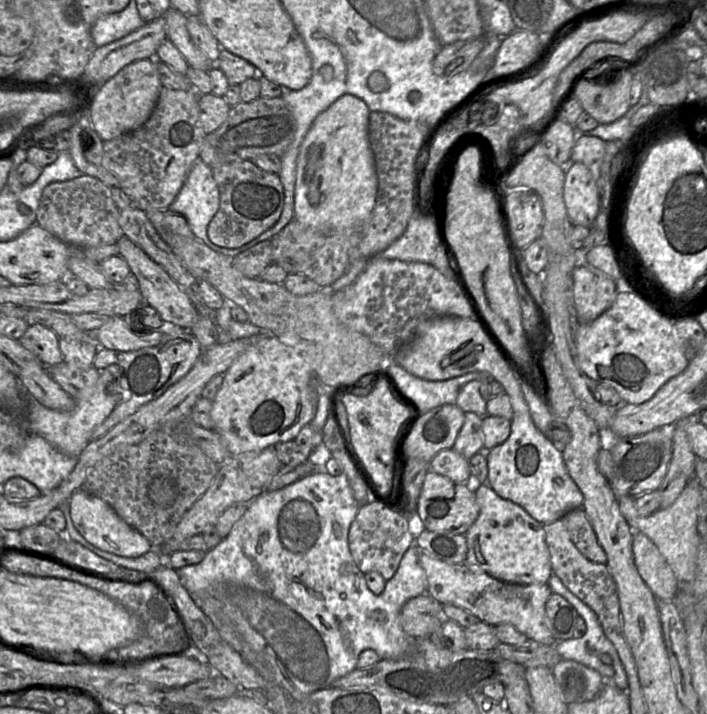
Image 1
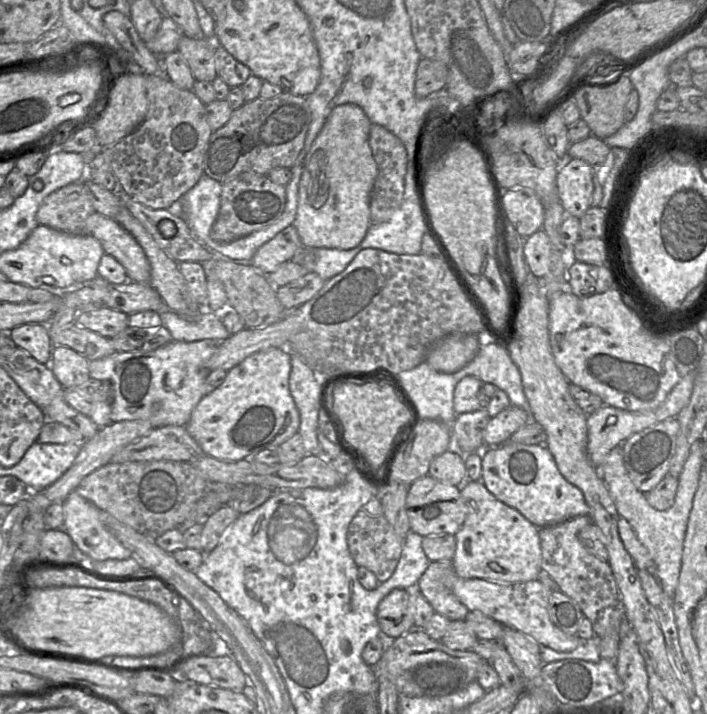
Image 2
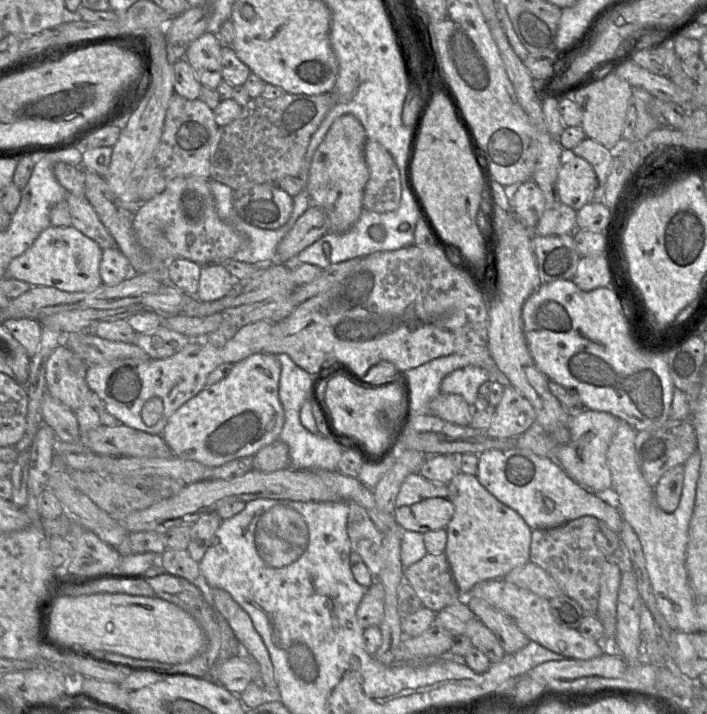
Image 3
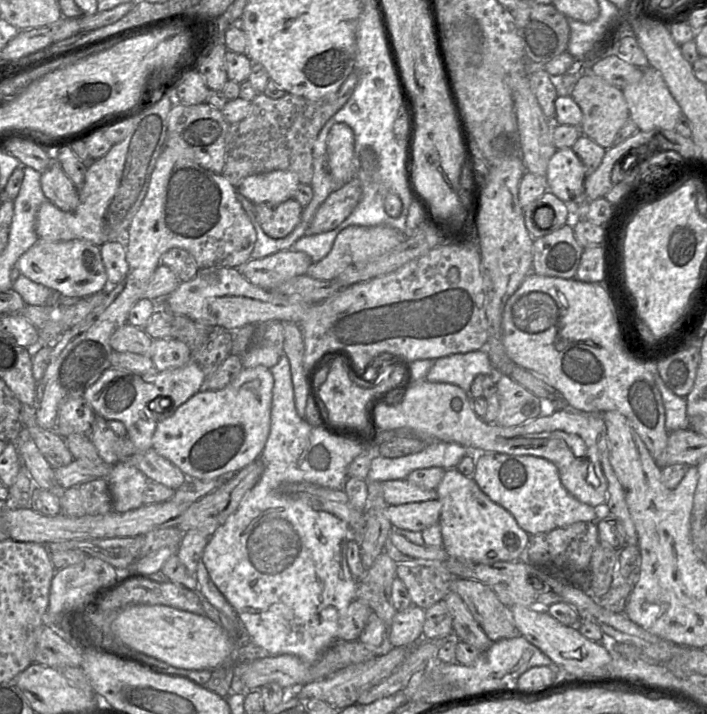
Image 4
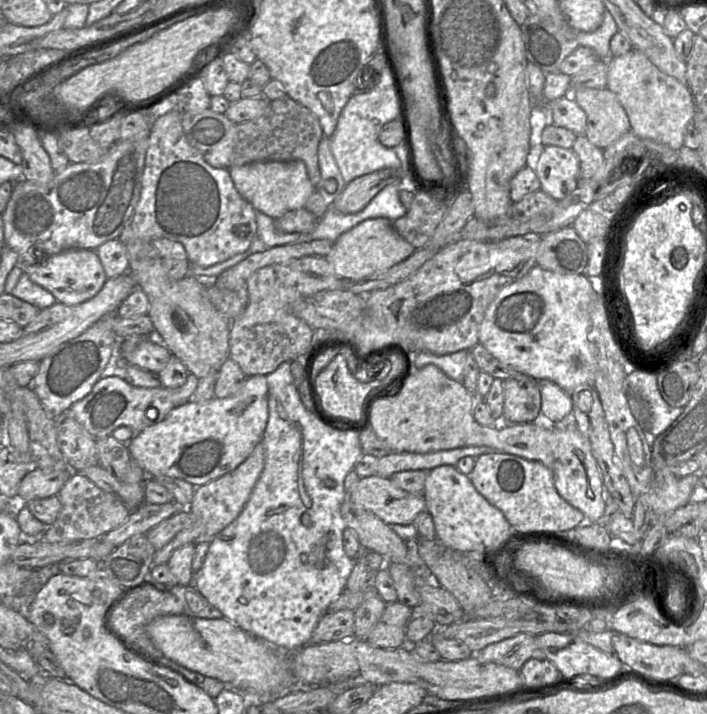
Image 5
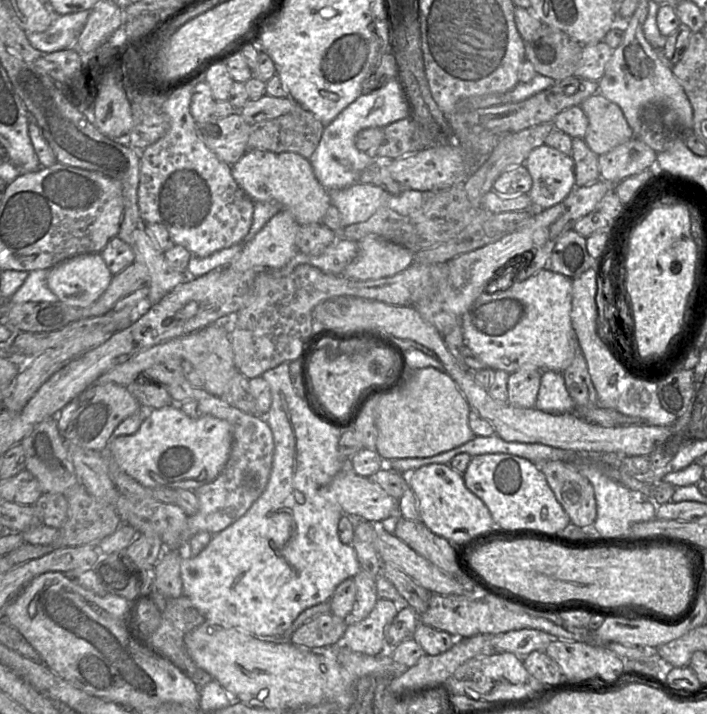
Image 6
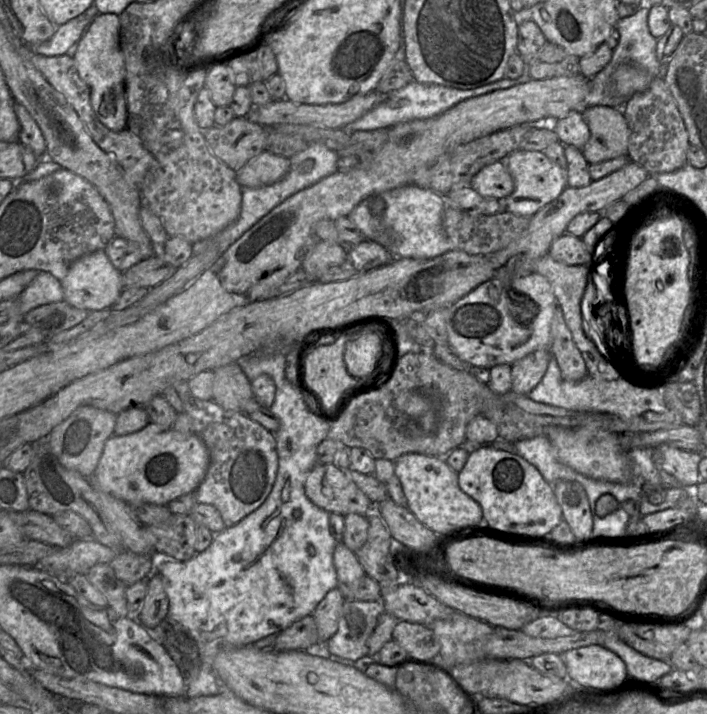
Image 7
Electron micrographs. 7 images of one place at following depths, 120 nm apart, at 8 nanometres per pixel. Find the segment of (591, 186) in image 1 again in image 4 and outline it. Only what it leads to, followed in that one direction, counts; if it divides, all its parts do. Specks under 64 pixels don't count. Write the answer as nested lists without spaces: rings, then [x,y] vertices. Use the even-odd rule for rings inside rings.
[[[571,148],[558,149],[550,158],[546,174],[547,190],[551,191],[555,196],[569,206],[576,206],[577,204],[587,204],[592,202],[585,201],[585,178],[586,167]]]

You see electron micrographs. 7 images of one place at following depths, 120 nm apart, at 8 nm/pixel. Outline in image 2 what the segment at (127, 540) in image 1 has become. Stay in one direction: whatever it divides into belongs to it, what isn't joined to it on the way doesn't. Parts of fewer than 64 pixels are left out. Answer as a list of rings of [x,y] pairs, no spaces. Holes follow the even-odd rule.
[[[73,491],[63,503],[64,532],[74,546],[94,561],[124,560],[132,552],[105,527],[100,520],[100,509]]]

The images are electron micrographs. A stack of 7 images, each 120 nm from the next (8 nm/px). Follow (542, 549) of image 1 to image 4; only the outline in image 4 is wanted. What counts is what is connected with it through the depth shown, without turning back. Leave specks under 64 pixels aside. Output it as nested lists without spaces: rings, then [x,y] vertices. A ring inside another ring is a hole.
[[[446,469],[445,474],[435,489],[440,502],[441,513],[438,524],[441,527],[442,547],[451,557],[473,563],[492,564],[525,559],[529,543],[529,534],[517,524],[515,518],[503,507],[494,503],[476,484],[472,477],[467,477],[457,469]]]

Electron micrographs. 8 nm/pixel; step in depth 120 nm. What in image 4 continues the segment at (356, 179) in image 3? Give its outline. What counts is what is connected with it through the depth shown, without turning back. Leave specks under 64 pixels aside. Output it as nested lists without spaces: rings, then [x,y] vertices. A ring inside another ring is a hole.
[[[335,123],[327,136],[328,167],[338,187],[357,176],[354,133],[345,123]]]

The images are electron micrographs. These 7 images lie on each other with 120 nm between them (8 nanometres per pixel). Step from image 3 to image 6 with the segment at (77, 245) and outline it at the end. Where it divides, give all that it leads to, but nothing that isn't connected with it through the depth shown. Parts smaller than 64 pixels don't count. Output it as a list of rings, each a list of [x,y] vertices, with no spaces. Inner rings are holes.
[[[100,253],[71,257],[49,270],[47,285],[58,300],[75,308],[86,308],[107,289],[113,274]]]

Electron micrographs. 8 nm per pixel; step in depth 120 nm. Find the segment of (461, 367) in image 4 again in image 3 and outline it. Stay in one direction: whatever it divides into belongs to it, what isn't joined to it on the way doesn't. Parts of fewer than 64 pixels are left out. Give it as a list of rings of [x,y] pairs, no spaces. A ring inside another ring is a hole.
[[[466,366],[447,375],[440,384],[440,392],[461,395],[472,406],[479,387],[489,380],[488,373],[476,366]]]

